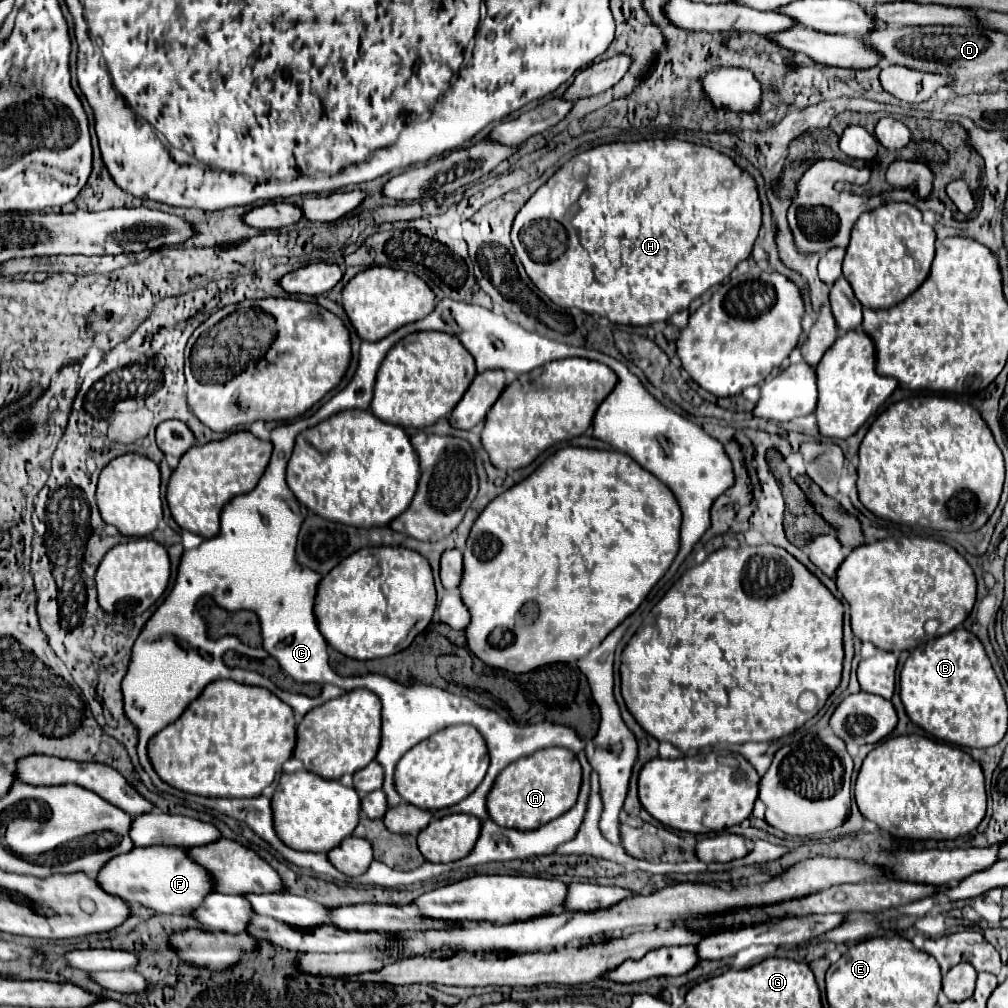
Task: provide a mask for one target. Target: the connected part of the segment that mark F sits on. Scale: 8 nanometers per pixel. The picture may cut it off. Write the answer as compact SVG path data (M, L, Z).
M151 845L133 847L129 853L115 855L99 869L95 879L105 893L115 895L125 903L139 903L161 913L187 913L199 907L203 895L213 891L209 879L205 877L207 875L201 871L201 867L195 865L189 855L185 855L185 849L171 845Z

